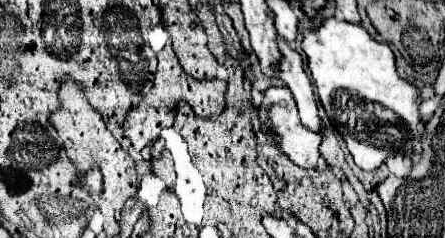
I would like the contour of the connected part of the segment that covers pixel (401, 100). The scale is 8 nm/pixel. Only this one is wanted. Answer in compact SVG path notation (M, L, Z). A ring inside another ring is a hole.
M325 19L321 27L305 31L303 51L309 57L313 83L333 127L345 139L355 165L363 171L375 171L389 155L403 153L411 137L419 133L419 99L421 91L401 79L395 67L395 55L383 41L375 41L361 25ZM339 95L347 95L347 103L337 103Z

